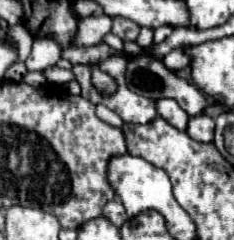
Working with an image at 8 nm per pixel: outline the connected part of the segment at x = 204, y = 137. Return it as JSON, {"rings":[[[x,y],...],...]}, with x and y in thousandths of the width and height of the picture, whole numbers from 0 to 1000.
{"rings":[[[833,479],[833,496],[808,488],[799,563],[816,563],[816,579],[893,596],[893,588],[910,588],[910,546],[919,546],[919,513],[902,488],[885,488],[885,479]]]}

